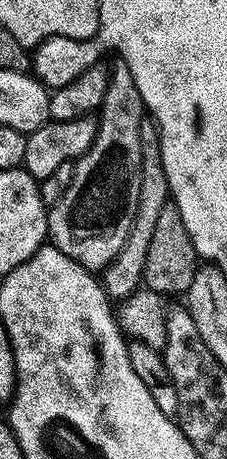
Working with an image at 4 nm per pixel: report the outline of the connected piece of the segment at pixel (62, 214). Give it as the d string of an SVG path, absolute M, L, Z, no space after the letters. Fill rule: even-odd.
M123 61L117 62L117 67L111 68L108 88L98 108L96 139L88 152L75 160L76 172L70 181L70 189L62 193L62 197L46 215L46 235L51 246L66 253L66 257L78 261L78 265L82 265L87 271L103 272L104 268L115 261L118 253L126 245L128 234L136 220L138 193L142 189L140 123L144 118L146 108L142 101L142 93L138 93L138 85L134 85L130 69Z

